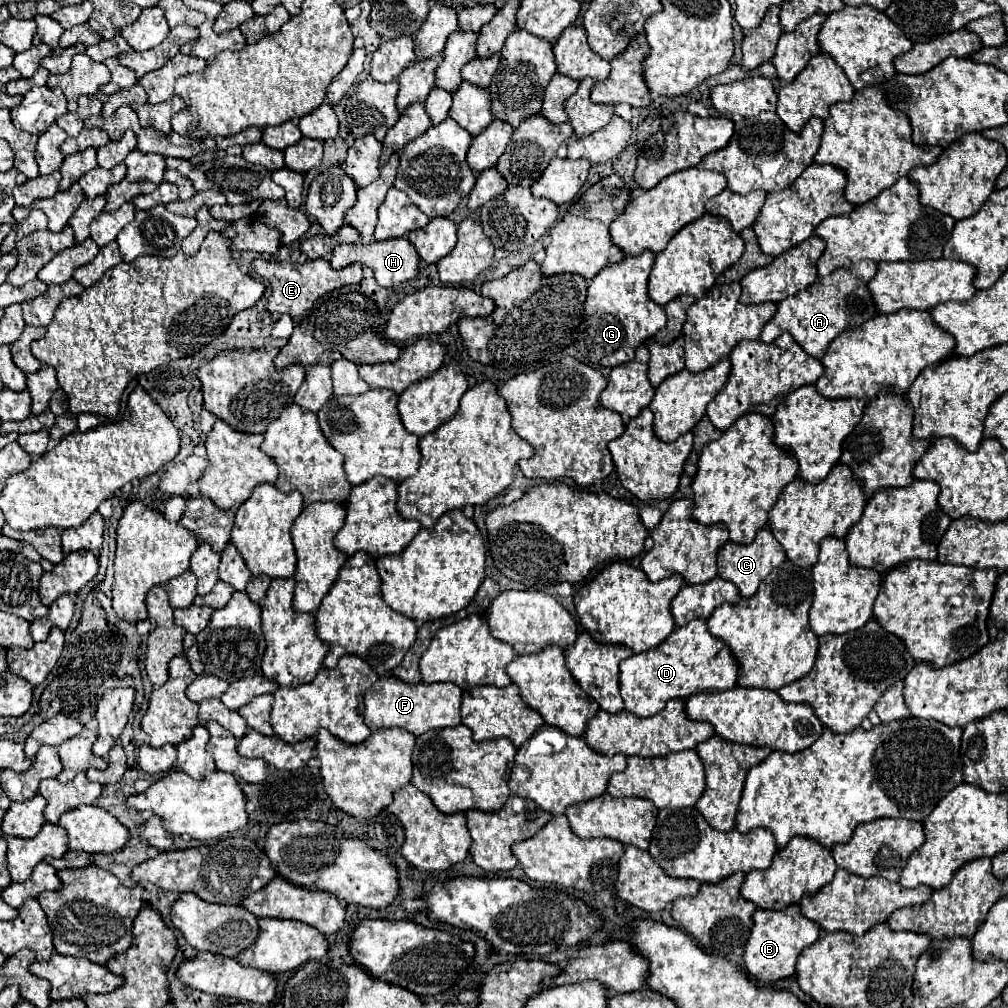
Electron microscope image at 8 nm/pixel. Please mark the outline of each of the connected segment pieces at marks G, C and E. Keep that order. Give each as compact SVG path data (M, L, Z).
M643 251L641 255L625 257L623 261L605 267L589 281L585 315L579 333L575 333L575 343L569 345L569 357L575 355L577 361L595 369L613 369L615 365L633 361L635 349L667 325L663 307L653 303L647 295L647 279L653 263L655 255L651 251Z
M763 527L755 541L751 545L737 545L737 543L725 543L719 553L717 553L717 575L721 579L727 579L731 581L737 589L739 589L739 595L741 597L751 597L759 583L775 569L779 567L781 563L785 561L785 553L783 553L783 547L781 543L771 535L769 527Z
M255 259L253 261L253 269L259 277L267 279L271 283L271 297L267 301L267 311L269 313L287 313L291 319L299 319L303 317L311 305L321 299L325 293L345 287L345 285L355 285L363 279L361 267L357 267L357 263L353 263L353 267L345 267L345 271L333 271L329 267L327 259L317 259L317 261L307 261L303 265L299 263L275 263L275 261L265 261L265 259Z

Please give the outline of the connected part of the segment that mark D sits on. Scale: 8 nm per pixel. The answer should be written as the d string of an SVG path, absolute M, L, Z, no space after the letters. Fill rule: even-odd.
M703 619L689 621L677 627L659 647L637 653L621 663L619 689L623 697L623 709L637 717L657 715L669 699L687 699L695 693L719 693L735 687L737 661L725 643L707 631Z

